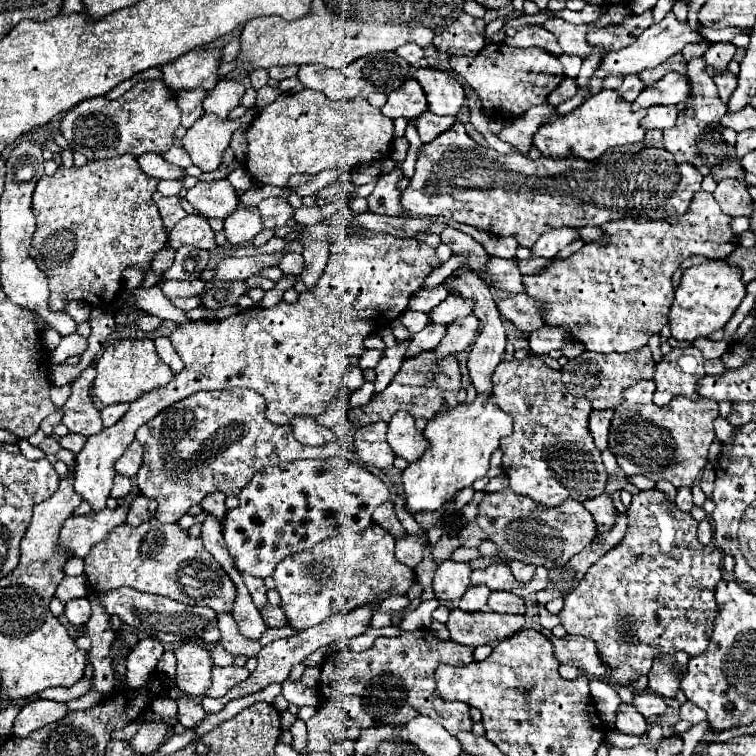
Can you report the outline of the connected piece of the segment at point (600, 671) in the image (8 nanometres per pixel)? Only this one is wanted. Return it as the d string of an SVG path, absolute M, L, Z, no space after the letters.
M547 636L549 642L553 644L553 654L559 660L559 664L569 664L575 666L591 676L603 678L607 674L607 666L601 664L595 642L583 636Z

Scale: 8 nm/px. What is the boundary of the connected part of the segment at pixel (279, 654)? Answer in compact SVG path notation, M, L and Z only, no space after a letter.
M377 600L375 602L369 602L367 606L361 606L361 608L355 608L353 612L345 612L345 614L335 614L335 616L331 616L329 620L325 620L325 622L321 622L321 624L317 624L317 626L311 626L311 628L307 628L307 630L303 630L303 632L299 632L299 634L295 634L295 636L291 636L291 638L283 638L283 640L275 640L275 642L271 642L271 644L267 644L267 646L263 646L261 648L261 652L257 654L257 668L251 672L251 676L245 680L245 682L241 682L239 686L235 686L235 688L231 688L223 698L211 698L211 696L203 696L203 700L201 700L201 706L203 706L203 710L205 712L219 712L229 700L233 700L233 698L241 698L241 696L247 696L247 694L255 694L255 692L259 692L261 688L265 688L267 684L273 684L273 682L285 682L287 680L287 676L289 676L289 672L291 672L291 668L295 666L295 664L299 664L305 656L309 656L311 652L315 652L317 648L321 648L321 646L327 646L327 644L331 644L331 642L337 642L337 640L341 640L341 638L353 638L353 636L359 636L359 634L363 634L367 628L369 628L369 622L371 622L371 616L373 616L373 608L377 606Z

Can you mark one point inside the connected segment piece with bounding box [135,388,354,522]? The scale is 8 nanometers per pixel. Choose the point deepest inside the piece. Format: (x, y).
(210, 442)

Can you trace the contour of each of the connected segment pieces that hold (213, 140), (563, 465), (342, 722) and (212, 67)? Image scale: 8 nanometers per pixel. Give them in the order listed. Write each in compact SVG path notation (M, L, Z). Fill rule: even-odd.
M255 106L249 108L241 118L225 122L217 116L205 114L187 130L181 144L195 166L199 166L203 172L213 172L219 168L223 152L229 148L231 134L243 126L249 126L257 114L259 110Z
M537 356L513 362L503 360L493 372L493 398L495 404L513 418L513 436L501 438L501 450L503 470L509 476L509 484L515 494L529 496L533 502L549 508L559 506L565 500L585 502L603 494L607 486L607 472L601 462L601 450L595 446L591 432L587 430L587 422L593 412L591 402L583 398L573 398L561 382L561 372L549 368Z
M425 630L403 632L399 638L377 638L375 644L363 652L337 650L321 666L321 678L319 678L321 704L319 704L317 714L307 720L307 730L309 730L307 752L325 752L339 740L357 740L361 730L371 728L371 726L387 726L387 724L403 726L417 714L437 720L449 734L471 730L473 720L469 716L469 706L463 702L441 700L435 692L435 680L433 680L433 672L439 664L465 666L471 660L473 660L471 646L463 646L455 640L439 640L439 638L427 636Z
M191 50L171 62L171 66L163 66L161 80L173 90L195 90L201 88L205 92L213 90L217 84L217 68L221 60L221 50Z

